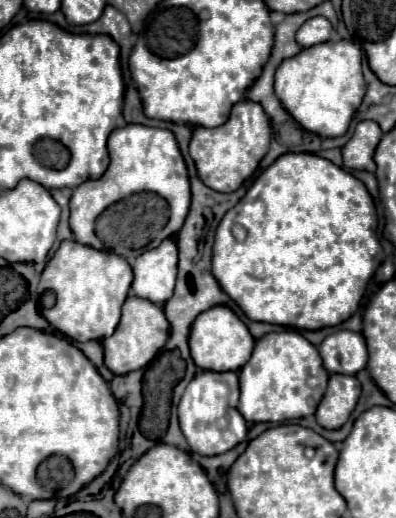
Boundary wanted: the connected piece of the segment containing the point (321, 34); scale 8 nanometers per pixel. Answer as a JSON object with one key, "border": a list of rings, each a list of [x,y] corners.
{"border":[[[313,17],[305,21],[305,25],[301,25],[301,29],[297,31],[297,43],[301,47],[313,47],[317,43],[329,41],[329,35],[331,35],[331,23],[325,17]]]}

